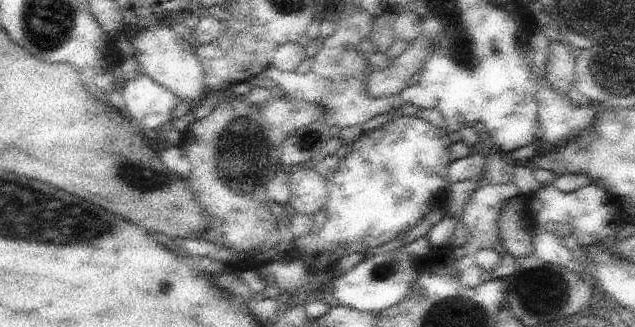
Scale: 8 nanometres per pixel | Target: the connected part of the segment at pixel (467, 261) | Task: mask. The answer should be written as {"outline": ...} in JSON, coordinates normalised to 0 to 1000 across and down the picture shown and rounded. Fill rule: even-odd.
{"outline":[[[761,563],[757,575],[751,575],[751,581],[742,593],[742,606],[739,606],[739,618],[735,618],[735,630],[732,630],[729,654],[726,654],[729,667],[726,667],[726,679],[723,679],[723,691],[735,697],[735,740],[732,740],[735,777],[720,801],[720,850],[726,856],[726,869],[729,869],[732,881],[751,881],[751,875],[757,875],[757,869],[764,869],[764,862],[770,862],[770,856],[780,856],[780,850],[795,856],[795,850],[802,850],[802,844],[811,832],[811,820],[814,820],[811,789],[792,758],[792,740],[789,740],[789,728],[786,728],[786,685],[783,685],[783,679],[786,679],[786,661],[789,661],[789,636],[792,636],[805,606],[811,606],[811,599],[817,599],[817,575],[814,575],[811,563]],[[757,758],[773,758],[776,771],[783,771],[783,777],[789,783],[789,807],[786,807],[783,826],[764,832],[764,826],[757,826],[754,813],[748,813],[745,783],[748,783],[748,771],[757,765]]]}

